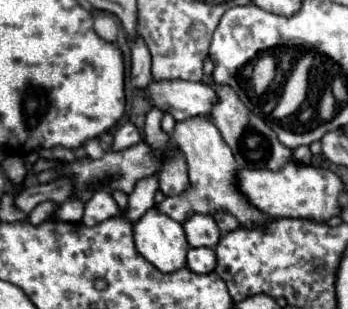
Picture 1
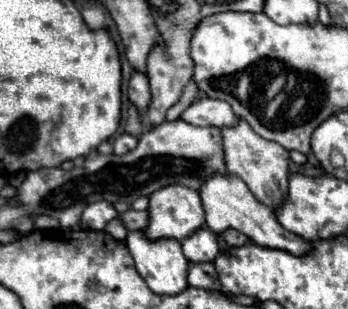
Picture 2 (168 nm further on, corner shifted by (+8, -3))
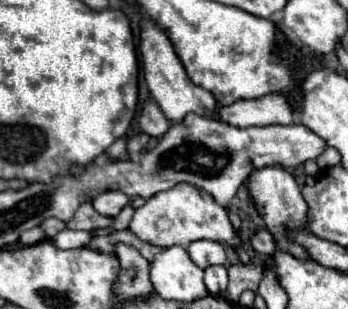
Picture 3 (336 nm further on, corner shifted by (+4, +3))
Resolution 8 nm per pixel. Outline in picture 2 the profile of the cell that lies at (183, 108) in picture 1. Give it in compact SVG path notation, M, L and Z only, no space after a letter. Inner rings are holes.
M208 96L194 100L180 118L194 126L232 126L238 120L228 102Z

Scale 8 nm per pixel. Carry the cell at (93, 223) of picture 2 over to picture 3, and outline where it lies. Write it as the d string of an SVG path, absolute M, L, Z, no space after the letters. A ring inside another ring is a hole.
M108 190L104 194L98 194L92 204L96 208L98 214L102 216L116 216L120 214L120 210L130 202L130 196L120 192L120 190Z

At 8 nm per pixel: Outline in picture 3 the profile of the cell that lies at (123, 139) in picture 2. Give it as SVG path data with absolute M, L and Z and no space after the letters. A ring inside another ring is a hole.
M136 134L136 136L132 136L130 138L130 142L128 142L128 154L132 156L132 158L136 158L144 148L146 148L146 144L148 144L148 140L150 140L150 136L148 134Z

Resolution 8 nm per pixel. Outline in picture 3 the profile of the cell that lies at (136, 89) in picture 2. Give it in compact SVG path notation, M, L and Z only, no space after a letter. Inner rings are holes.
M148 100L148 102L144 104L142 114L140 114L140 128L142 128L144 134L160 140L160 138L168 132L170 122L164 118L162 110L160 110L152 100Z

